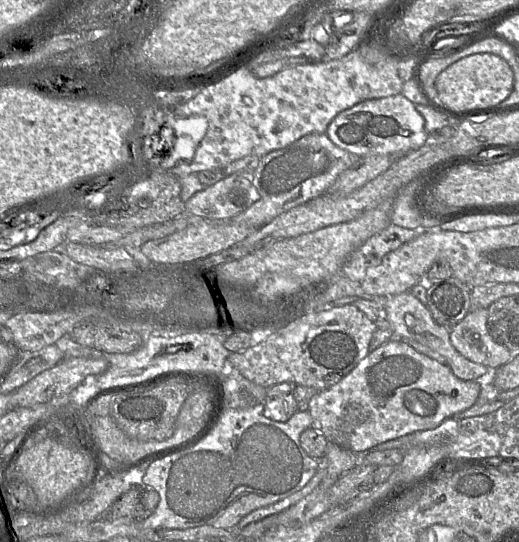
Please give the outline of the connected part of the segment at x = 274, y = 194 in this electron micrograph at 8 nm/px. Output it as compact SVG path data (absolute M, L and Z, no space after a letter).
M310 133L261 157L253 172L259 199L244 212L230 218L239 225L261 228L277 216L326 192L337 177L359 160L335 145L326 133Z

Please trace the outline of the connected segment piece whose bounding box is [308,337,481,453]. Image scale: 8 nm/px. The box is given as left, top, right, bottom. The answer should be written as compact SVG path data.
M393 338L362 359L338 383L317 392L311 399L308 411L312 426L328 441L354 453L368 451L374 446L417 431L433 429L444 420L472 407L478 400L481 386L477 381L456 377L449 366L418 352L410 343Z

